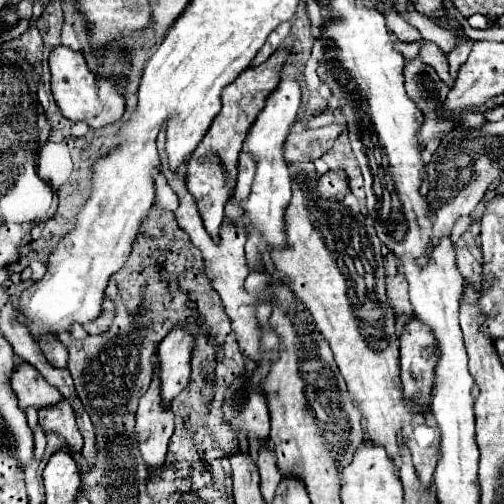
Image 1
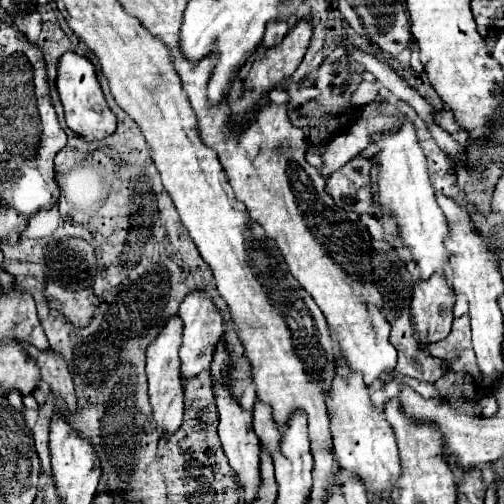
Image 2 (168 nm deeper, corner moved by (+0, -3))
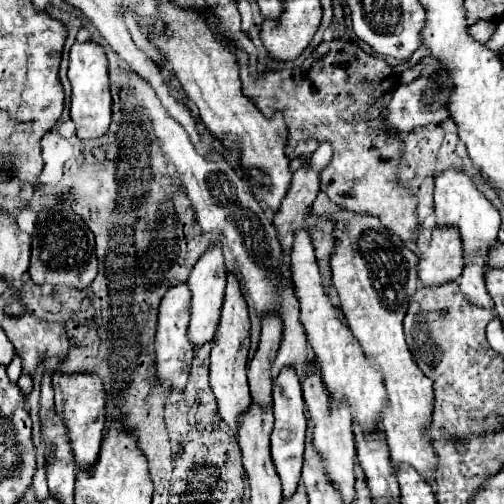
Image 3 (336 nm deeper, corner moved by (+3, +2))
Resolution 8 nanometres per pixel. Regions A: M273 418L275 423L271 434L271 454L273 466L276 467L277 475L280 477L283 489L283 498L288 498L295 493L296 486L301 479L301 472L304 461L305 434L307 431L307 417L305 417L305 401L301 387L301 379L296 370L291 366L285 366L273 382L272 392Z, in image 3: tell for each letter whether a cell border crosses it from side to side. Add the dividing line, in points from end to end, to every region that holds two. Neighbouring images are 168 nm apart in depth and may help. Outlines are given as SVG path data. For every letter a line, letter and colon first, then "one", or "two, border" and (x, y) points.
A: one

